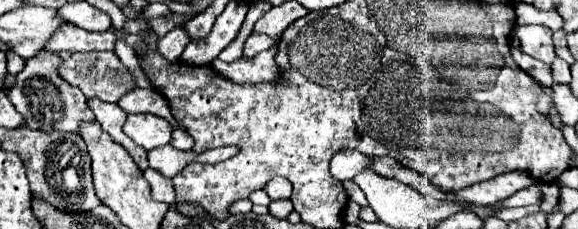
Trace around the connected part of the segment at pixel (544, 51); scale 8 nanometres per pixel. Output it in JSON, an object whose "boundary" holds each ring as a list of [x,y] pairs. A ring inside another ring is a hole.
{"boundary":[[[517,26],[517,38],[521,40],[521,50],[545,64],[553,64],[555,48],[551,40],[551,30],[545,26]]]}

